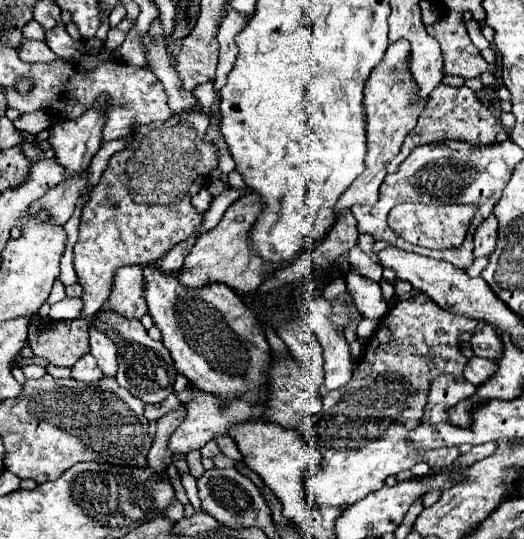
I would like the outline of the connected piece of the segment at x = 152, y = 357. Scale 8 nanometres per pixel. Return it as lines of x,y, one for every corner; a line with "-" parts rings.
105,304
101,308
99,314
99,322
97,326
115,342
117,346
117,362
119,362
119,370
117,370
117,382
119,386
127,388
133,396
141,398
145,404
157,404
161,400
165,400
171,392
173,392
173,384
177,378
177,370
175,370
175,362
169,356
169,350
161,344
155,342
147,336
147,330
143,328
143,324
139,320
127,320
123,316
117,316
109,304

